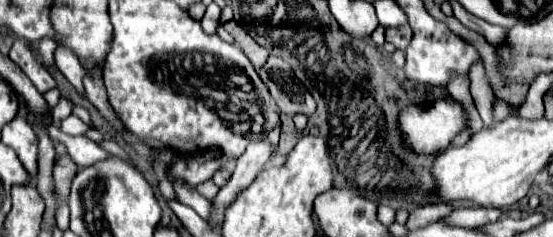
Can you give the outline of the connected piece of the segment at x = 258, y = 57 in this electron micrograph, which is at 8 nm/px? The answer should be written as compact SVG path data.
M233 21L225 23L225 27L231 31L231 35L235 37L237 45L243 49L243 53L249 57L249 61L253 63L253 67L259 71L263 67L263 63L267 61L267 49L263 49L259 43L255 43L255 39L251 39L251 35L247 35L247 31L239 29Z

